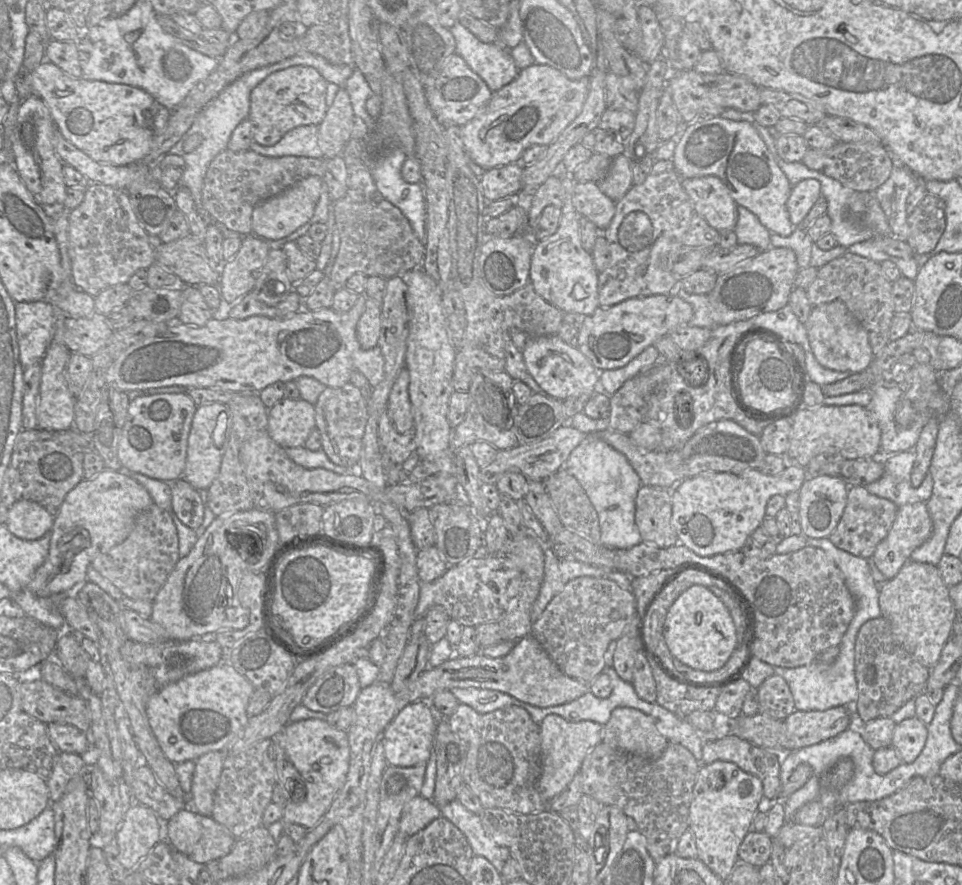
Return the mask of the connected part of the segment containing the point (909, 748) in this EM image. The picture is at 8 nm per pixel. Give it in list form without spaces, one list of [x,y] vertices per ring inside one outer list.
[[[914,716],[896,723],[891,746],[901,758],[902,763],[911,763],[923,750],[927,736],[927,725]]]

